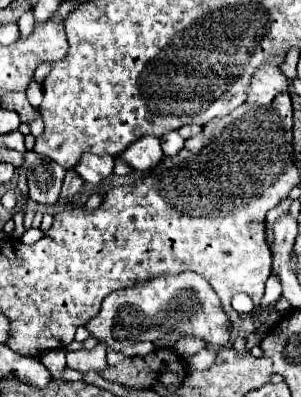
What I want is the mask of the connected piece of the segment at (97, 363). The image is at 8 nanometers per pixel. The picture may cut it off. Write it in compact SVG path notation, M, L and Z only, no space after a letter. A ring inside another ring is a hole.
M97 345L97 347L93 347L91 351L85 351L85 349L71 351L71 353L67 355L69 367L71 367L71 369L77 369L77 371L83 371L83 373L87 373L87 371L95 371L95 373L105 371L105 369L109 369L107 359L105 359L107 349L109 349L107 345L103 345L103 347Z

